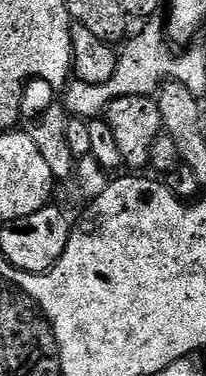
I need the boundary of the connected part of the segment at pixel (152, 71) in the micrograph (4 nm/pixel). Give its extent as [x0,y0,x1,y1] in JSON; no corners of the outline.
[62,20,174,120]

